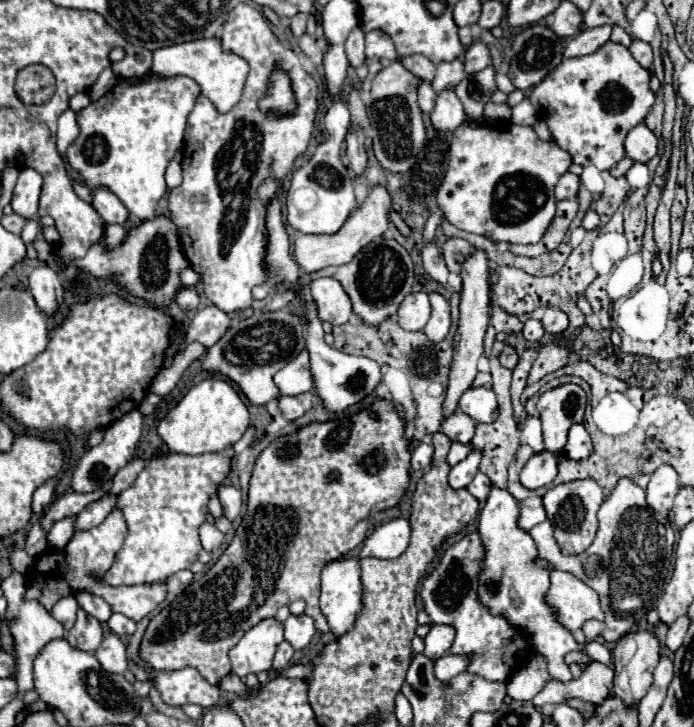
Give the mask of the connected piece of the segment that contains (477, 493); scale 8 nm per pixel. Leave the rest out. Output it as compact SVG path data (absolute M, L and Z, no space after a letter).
M476 473L476 477L472 479L472 483L466 487L480 503L484 503L484 497L488 497L488 489L492 489L490 479L484 473Z

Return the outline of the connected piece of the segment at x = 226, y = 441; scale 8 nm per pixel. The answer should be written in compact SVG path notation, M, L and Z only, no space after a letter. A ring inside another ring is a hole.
M204 379L194 385L174 409L166 413L158 423L158 435L174 453L202 455L226 451L232 447L248 429L248 409L242 403L236 389L224 379Z

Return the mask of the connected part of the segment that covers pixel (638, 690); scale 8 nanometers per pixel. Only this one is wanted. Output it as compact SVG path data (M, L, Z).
M650 631L628 633L616 643L612 657L614 657L614 671L616 671L614 695L620 697L628 709L636 707L652 685L652 671L660 659L660 643L658 643L656 635Z

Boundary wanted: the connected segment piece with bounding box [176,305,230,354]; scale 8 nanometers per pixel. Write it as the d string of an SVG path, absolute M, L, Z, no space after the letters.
M210 305L210 307L200 309L200 311L192 317L192 321L190 321L190 325L188 325L188 331L186 331L185 339L179 345L176 354L183 351L185 347L193 341L198 341L198 343L202 343L206 349L210 349L210 347L226 333L228 325L230 325L228 315L226 315L224 311L220 311L218 307Z

